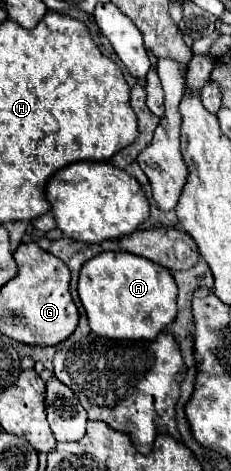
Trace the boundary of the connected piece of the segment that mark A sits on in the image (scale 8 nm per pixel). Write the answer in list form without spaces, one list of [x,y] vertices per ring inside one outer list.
[[[105,251],[89,259],[81,267],[77,291],[89,327],[107,339],[155,339],[177,315],[177,285],[169,269],[127,251]]]

